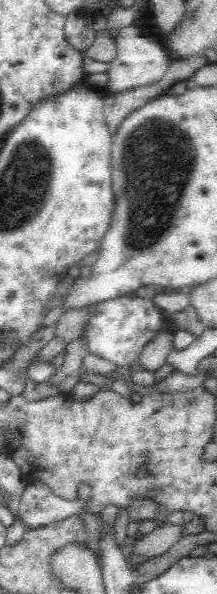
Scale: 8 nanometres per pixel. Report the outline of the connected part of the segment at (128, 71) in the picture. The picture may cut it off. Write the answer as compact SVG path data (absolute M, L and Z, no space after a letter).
M135 25L109 28L108 31L116 41L117 48L116 58L109 62L108 81L104 85L104 90L108 91L108 94L115 95L128 89L154 84L162 80L171 63L168 55L164 53L162 44L142 36L142 30Z

